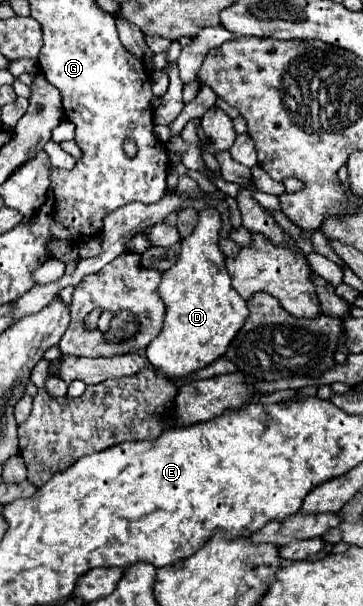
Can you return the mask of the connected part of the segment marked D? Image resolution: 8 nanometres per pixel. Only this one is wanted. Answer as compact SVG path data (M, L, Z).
M206 208L204 212L200 212L200 222L194 234L182 240L182 252L178 262L170 270L162 272L160 296L166 304L166 318L162 332L154 338L154 342L148 344L146 358L154 368L158 368L162 374L166 374L172 380L184 380L194 372L198 372L202 366L208 366L220 356L224 356L228 344L232 342L232 338L238 334L238 330L244 326L248 318L246 300L230 286L230 276L224 264L226 256L218 248L218 230L220 230L218 210Z

